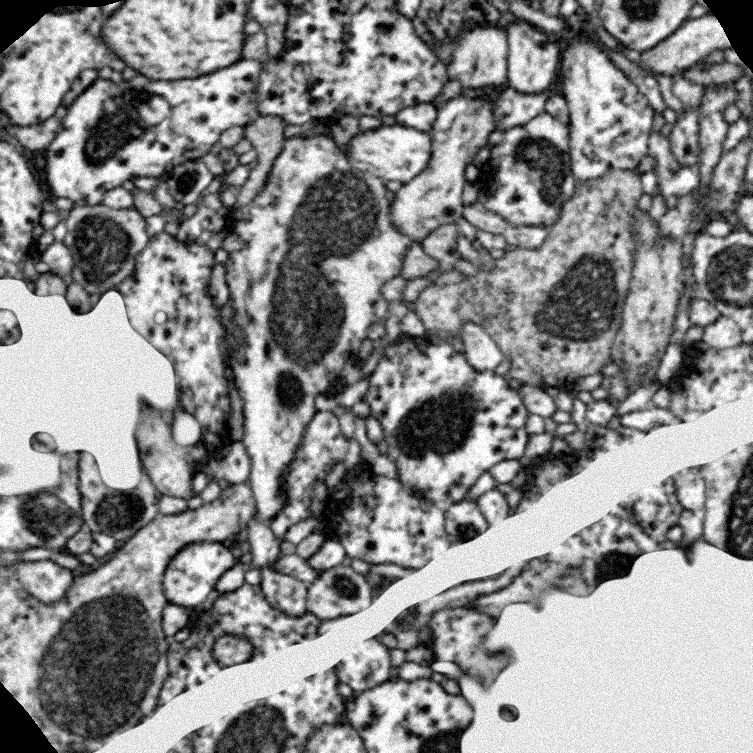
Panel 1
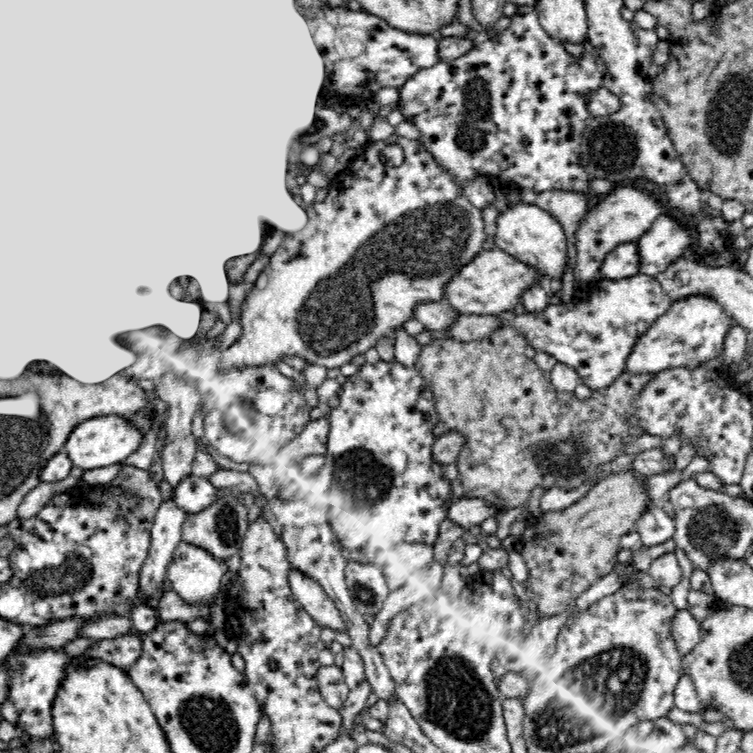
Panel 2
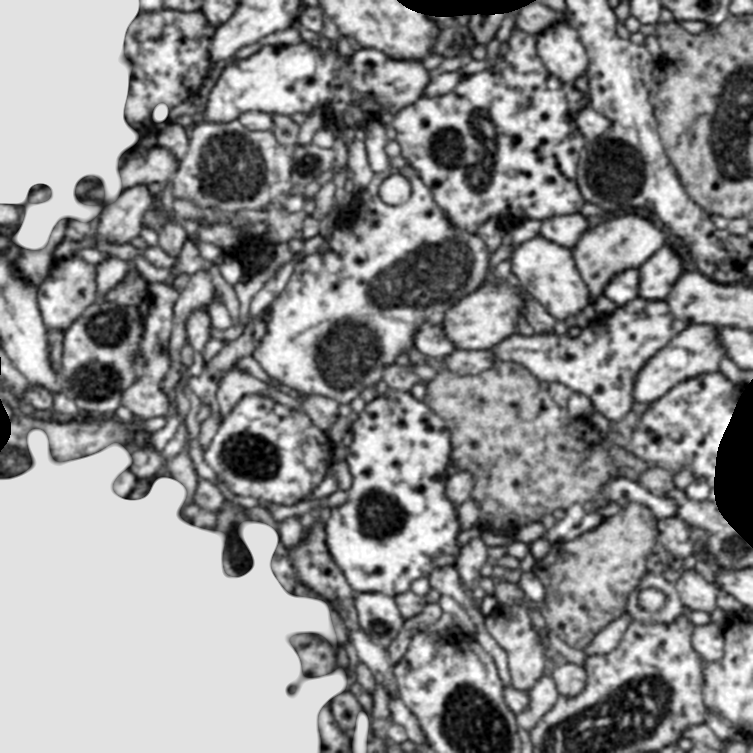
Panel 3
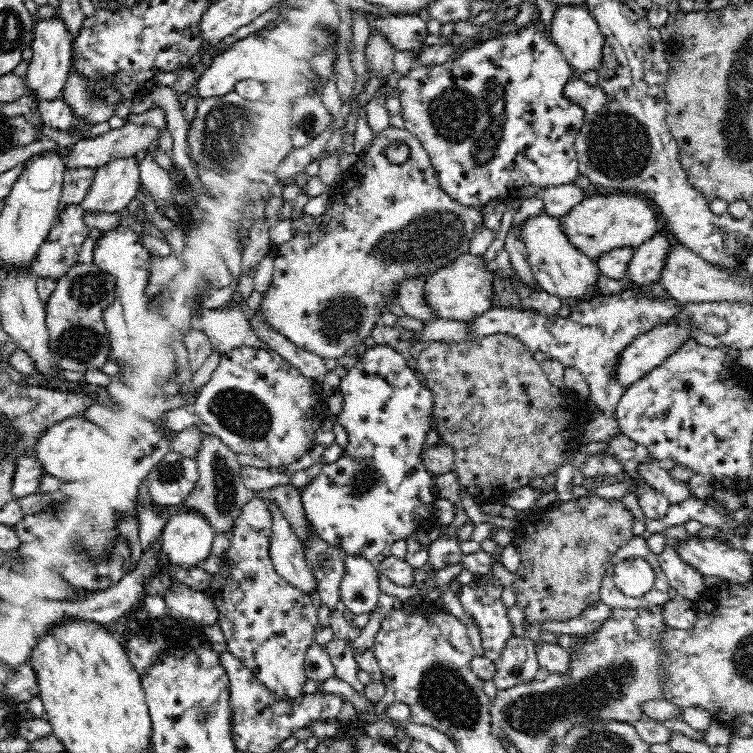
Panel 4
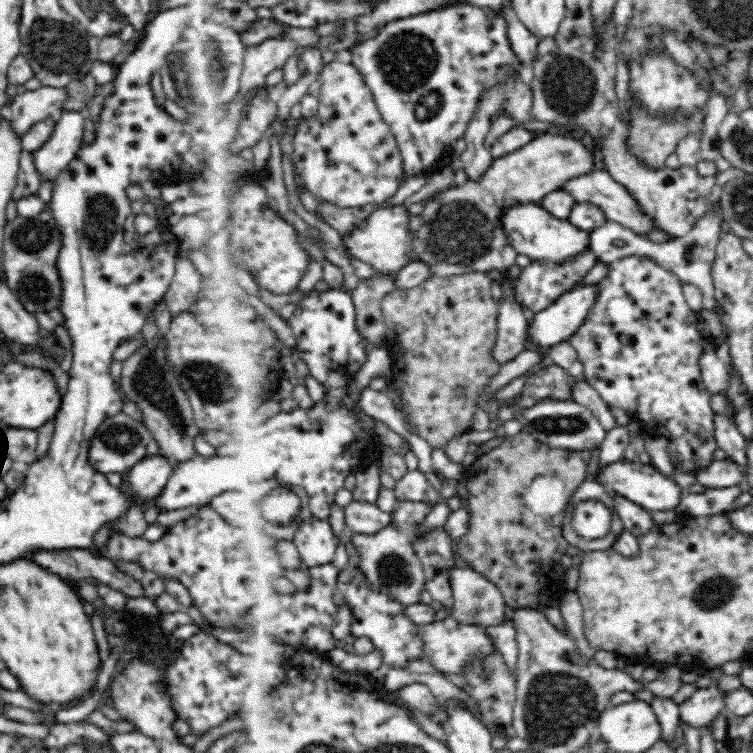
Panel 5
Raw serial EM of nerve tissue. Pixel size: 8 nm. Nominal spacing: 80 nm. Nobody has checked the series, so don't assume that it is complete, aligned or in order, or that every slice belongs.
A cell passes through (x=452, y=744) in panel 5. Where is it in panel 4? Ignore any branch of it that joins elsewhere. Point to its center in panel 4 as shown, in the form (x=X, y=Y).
(x=425, y=659)

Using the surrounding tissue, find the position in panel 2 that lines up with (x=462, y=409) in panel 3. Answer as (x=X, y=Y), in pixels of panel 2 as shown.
(x=444, y=378)

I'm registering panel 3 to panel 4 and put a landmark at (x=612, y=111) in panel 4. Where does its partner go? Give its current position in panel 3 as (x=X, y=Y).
(x=604, y=137)

